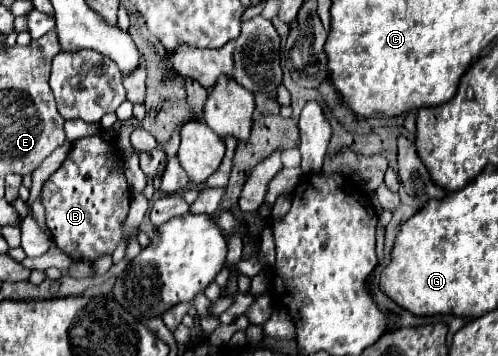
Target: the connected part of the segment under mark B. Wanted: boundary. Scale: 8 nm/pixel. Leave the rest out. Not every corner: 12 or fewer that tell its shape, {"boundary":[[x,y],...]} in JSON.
{"boundary":[[102,134],[74,140],[42,186],[56,246],[112,254],[130,190]]}

